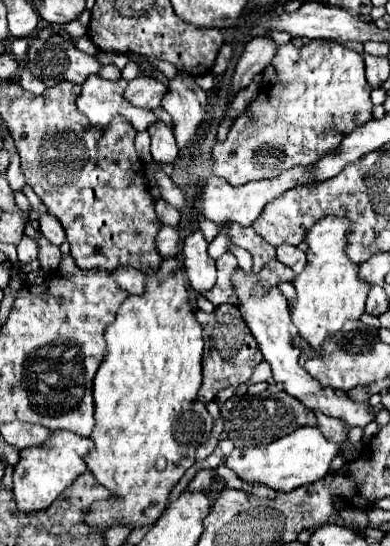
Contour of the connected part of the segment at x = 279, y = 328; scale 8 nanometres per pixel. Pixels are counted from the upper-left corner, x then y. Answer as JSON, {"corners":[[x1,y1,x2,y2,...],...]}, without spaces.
{"corners":[[237,267,233,271,231,283,233,283,235,297,239,301,241,317,245,321,245,325,249,327,249,331,253,333,253,337,257,341,257,347,259,347,259,351,263,355,263,359,271,365,273,379,285,387,285,393,287,395,299,399,309,409,319,409,325,415,335,415,337,419,347,421,351,427,365,427,369,421,373,421,373,417,369,415,369,403,353,403,353,401,347,399,347,395,343,391,337,391,337,389,319,385,319,381,315,381,299,365,299,355,301,355,303,349,293,345,293,339,299,335,299,331,297,331,297,327,295,327,295,323,291,319,291,311,289,311,287,299,283,297,283,293,277,287,265,289,263,295,257,295,255,293,255,287,259,285,257,273,245,271,241,267]]}

